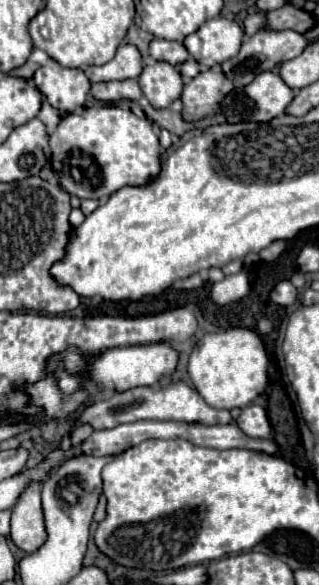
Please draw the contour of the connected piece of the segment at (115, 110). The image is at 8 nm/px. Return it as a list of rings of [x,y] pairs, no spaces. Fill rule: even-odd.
[[[91,96],[88,97],[83,106],[90,107],[90,109],[82,109],[78,113],[70,113],[70,115],[62,117],[58,129],[50,137],[52,167],[56,169],[56,173],[62,173],[60,185],[70,195],[76,195],[80,199],[110,197],[112,193],[116,193],[118,189],[122,189],[126,185],[144,185],[160,173],[160,143],[158,138],[160,128],[152,121],[148,121],[142,109],[142,107],[150,105],[149,101],[145,99],[138,101],[121,100],[110,104],[102,102],[103,105],[104,107],[94,107],[101,106],[101,101]],[[74,149],[80,149],[82,153],[88,153],[94,157],[94,163],[98,165],[98,173],[100,173],[100,185],[84,187],[82,183],[74,181],[68,175],[68,167],[64,165],[64,157]]]

